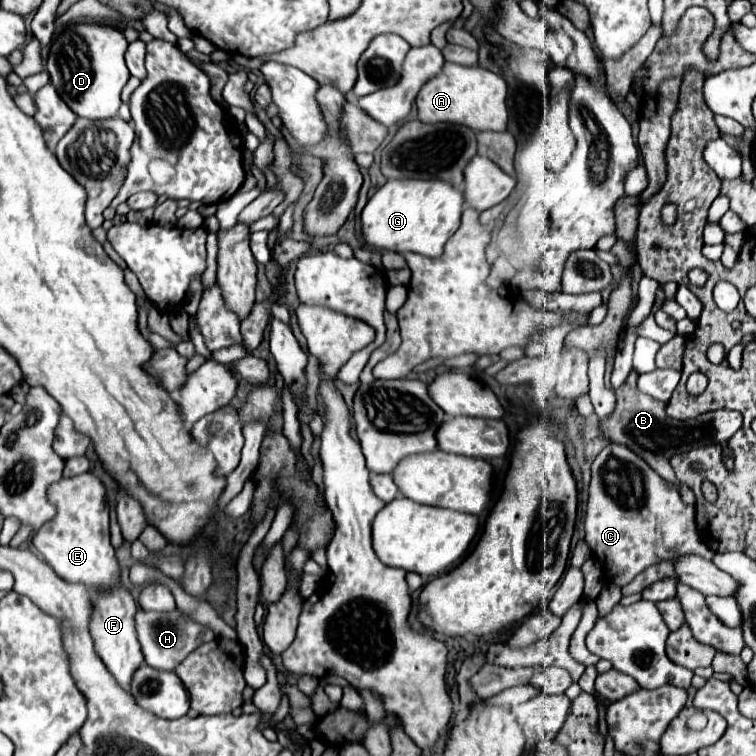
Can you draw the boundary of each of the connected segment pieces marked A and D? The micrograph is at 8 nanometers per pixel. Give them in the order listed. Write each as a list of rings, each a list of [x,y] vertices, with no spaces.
[[[446,62],[442,72],[434,78],[430,78],[418,98],[416,98],[416,108],[418,108],[418,120],[426,124],[436,124],[436,122],[450,122],[450,124],[462,124],[468,126],[474,132],[482,130],[494,130],[494,132],[504,132],[506,130],[506,120],[508,120],[508,110],[506,110],[506,82],[502,76],[484,70],[480,66],[460,66],[460,64],[450,64]]]
[[[70,22],[50,44],[46,70],[64,102],[82,118],[102,120],[118,114],[120,92],[130,78],[124,62],[128,40],[122,30],[98,22]]]

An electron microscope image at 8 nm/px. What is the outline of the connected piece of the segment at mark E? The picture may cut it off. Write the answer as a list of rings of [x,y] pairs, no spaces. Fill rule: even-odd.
[[[90,472],[60,478],[48,488],[48,502],[56,506],[56,516],[32,534],[32,546],[58,572],[58,576],[68,582],[82,582],[92,590],[116,584],[120,566],[116,552],[110,546],[110,518],[108,510],[104,510],[106,490],[102,482]]]

